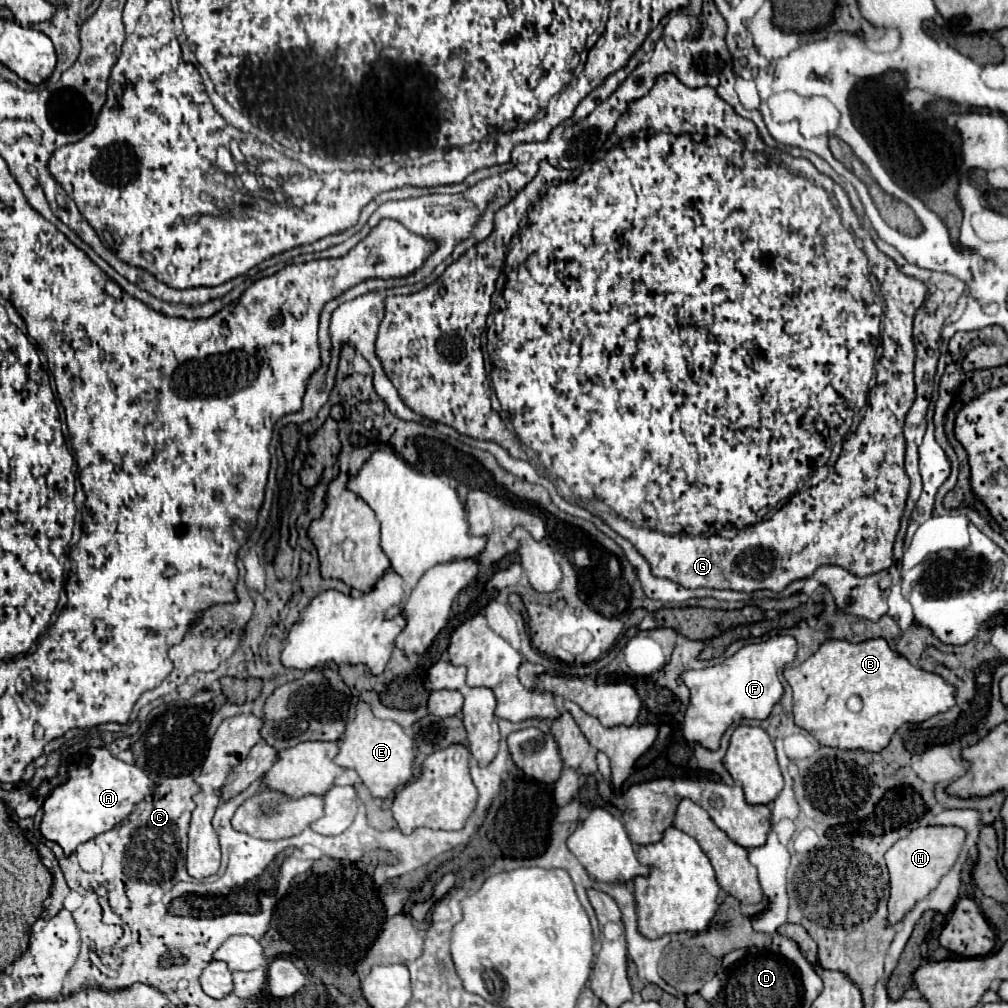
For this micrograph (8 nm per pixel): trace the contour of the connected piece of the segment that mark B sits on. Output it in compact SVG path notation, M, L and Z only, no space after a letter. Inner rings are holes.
M868 639L862 643L826 641L802 665L786 667L784 677L794 691L796 725L812 733L820 741L820 745L848 749L848 751L862 749L862 751L878 753L890 743L896 729L900 729L904 723L922 723L938 713L948 711L956 703L954 685L946 683L946 679L942 679L938 673L930 673L914 667L904 655L892 651L886 639ZM852 695L858 695L862 699L862 709L856 713L846 707L846 701Z

